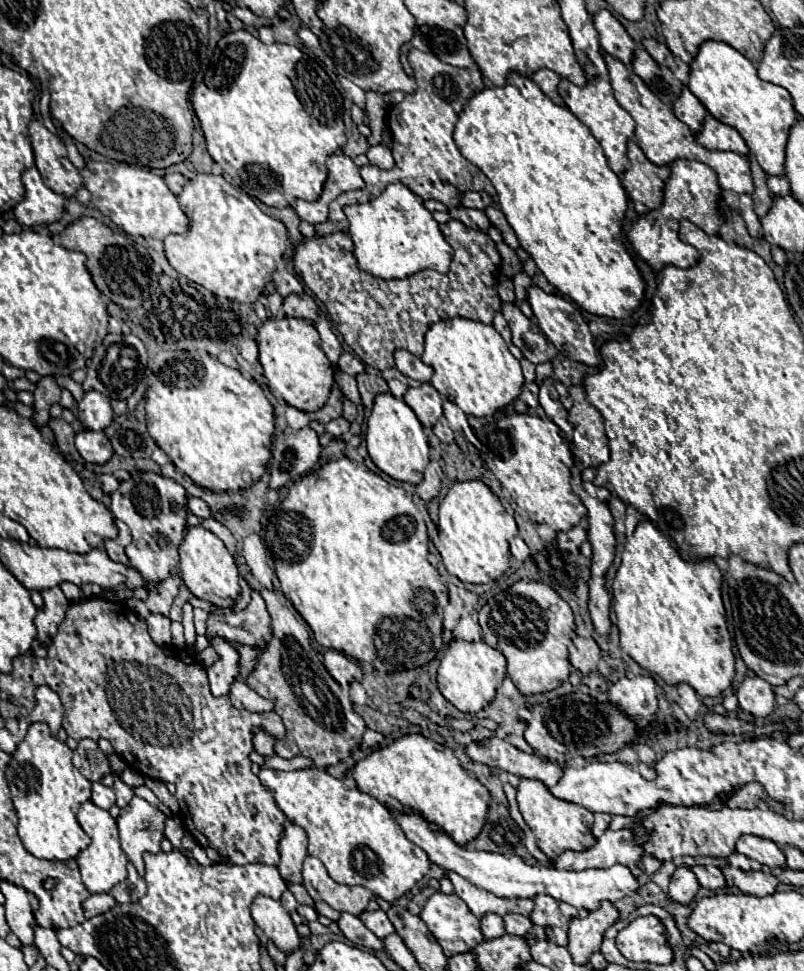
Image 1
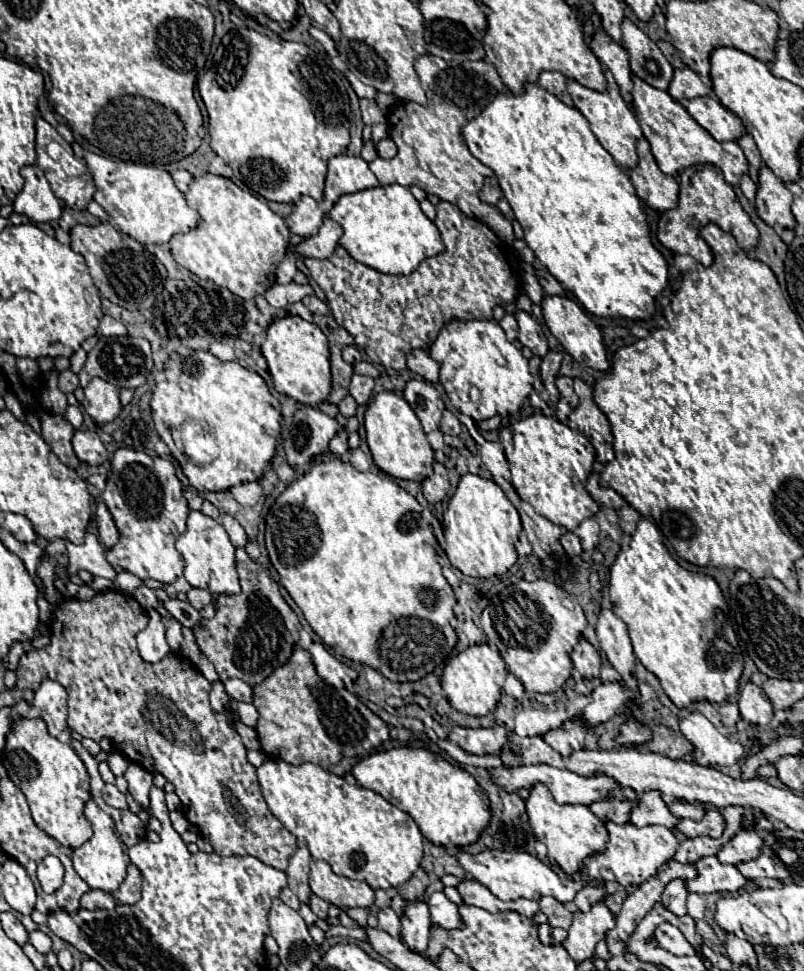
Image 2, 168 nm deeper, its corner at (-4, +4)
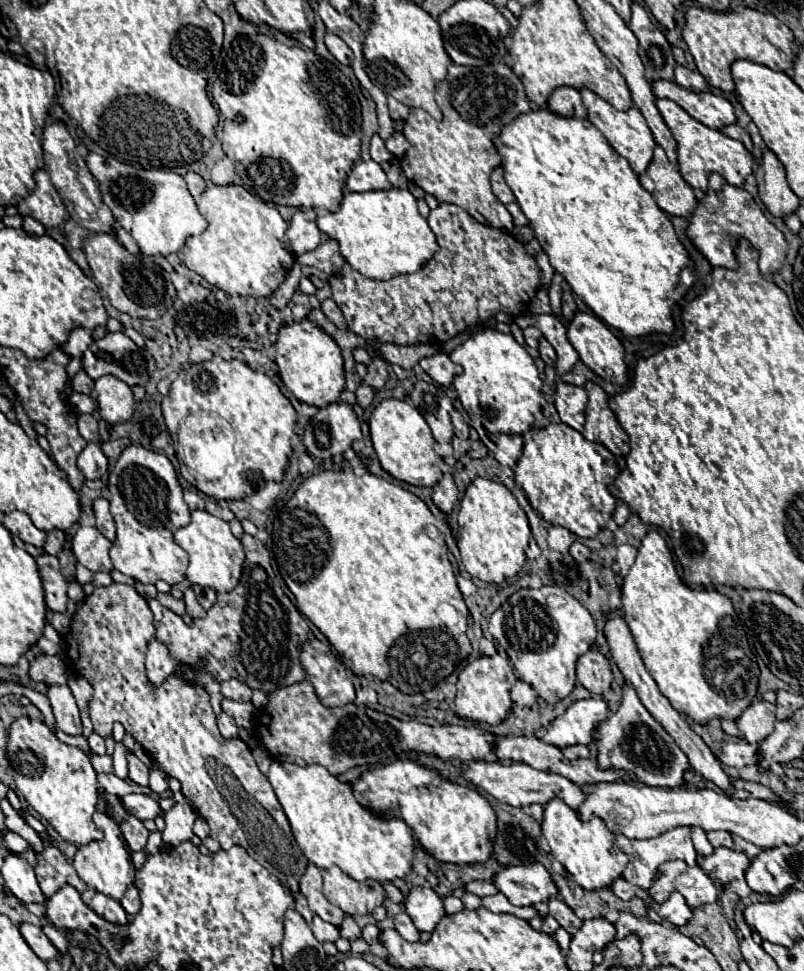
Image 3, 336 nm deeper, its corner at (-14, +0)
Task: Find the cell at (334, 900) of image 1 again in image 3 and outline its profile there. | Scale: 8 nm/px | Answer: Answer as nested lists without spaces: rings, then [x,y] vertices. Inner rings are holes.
[[[336,865],[324,869],[322,877],[322,893],[326,895],[326,899],[352,917],[368,915],[374,911],[374,907],[382,905],[384,901],[384,889],[378,881],[354,881]]]

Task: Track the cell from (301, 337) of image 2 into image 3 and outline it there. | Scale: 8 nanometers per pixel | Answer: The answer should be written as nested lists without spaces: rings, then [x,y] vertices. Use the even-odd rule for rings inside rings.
[[[308,319],[286,325],[278,333],[274,351],[276,351],[274,361],[278,365],[278,375],[284,381],[286,389],[298,401],[314,407],[324,407],[338,401],[340,393],[344,391],[344,363],[340,347],[326,331],[322,331]]]

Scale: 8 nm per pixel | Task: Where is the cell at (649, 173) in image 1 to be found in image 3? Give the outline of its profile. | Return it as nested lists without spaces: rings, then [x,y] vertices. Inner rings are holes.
[[[662,147],[654,149],[648,169],[640,175],[640,183],[654,197],[658,207],[670,215],[688,217],[698,203],[692,187],[682,179],[678,167],[668,161]]]

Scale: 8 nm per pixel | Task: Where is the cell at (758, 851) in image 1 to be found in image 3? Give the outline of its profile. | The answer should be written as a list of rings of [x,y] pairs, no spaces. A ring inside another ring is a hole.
[[[718,847],[718,849],[714,849],[712,855],[700,859],[700,867],[708,875],[718,875],[718,879],[722,879],[722,883],[728,885],[734,879],[742,881],[744,871],[750,867],[750,859],[744,851]]]

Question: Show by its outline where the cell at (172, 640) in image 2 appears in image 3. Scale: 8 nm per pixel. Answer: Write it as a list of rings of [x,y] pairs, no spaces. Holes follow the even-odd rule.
[[[246,533],[240,541],[246,553],[240,583],[230,593],[218,593],[216,605],[208,609],[204,619],[194,619],[194,625],[190,627],[182,617],[162,607],[156,599],[148,599],[148,605],[154,613],[156,639],[162,639],[168,645],[174,659],[180,659],[190,667],[200,659],[206,659],[206,671],[218,681],[242,679],[250,689],[272,693],[306,677],[300,663],[300,645],[308,641],[310,629],[276,579],[268,549],[256,537]]]

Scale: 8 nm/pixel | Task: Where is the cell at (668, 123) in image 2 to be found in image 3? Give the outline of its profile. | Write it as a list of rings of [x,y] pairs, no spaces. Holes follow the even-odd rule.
[[[656,99],[656,107],[658,107],[662,119],[666,121],[672,137],[678,143],[678,149],[676,149],[678,151],[678,171],[690,187],[704,191],[708,175],[712,171],[718,171],[730,185],[738,185],[738,187],[744,185],[746,177],[754,171],[754,157],[750,155],[750,151],[746,151],[746,147],[740,141],[730,139],[722,131],[710,129],[710,127],[698,123],[680,105],[676,105],[670,99]]]

